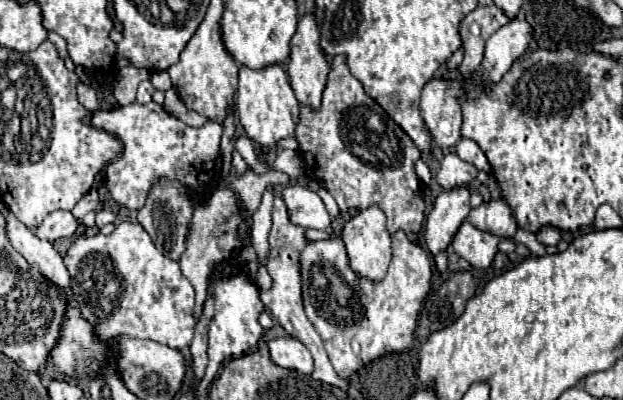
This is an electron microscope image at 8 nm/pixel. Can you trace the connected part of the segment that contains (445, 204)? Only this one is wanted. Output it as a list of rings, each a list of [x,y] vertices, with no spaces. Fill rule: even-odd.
[[[455,188],[449,192],[441,192],[437,196],[435,206],[425,220],[425,230],[423,230],[427,250],[433,256],[445,252],[451,246],[451,240],[455,238],[455,232],[467,218],[469,210],[471,208],[469,208],[467,188]]]

